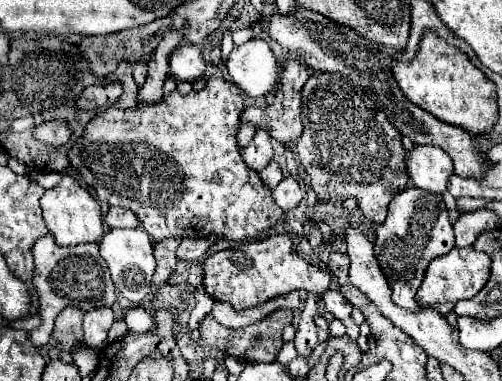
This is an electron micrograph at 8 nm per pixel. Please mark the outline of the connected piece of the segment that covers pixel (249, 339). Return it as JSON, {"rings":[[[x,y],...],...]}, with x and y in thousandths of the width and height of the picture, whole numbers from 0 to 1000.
{"rings":[[[560,811],[560,816],[548,816],[540,822],[536,832],[528,832],[524,843],[512,843],[488,864],[456,864],[432,843],[424,827],[412,827],[408,843],[404,843],[404,858],[396,864],[400,869],[400,890],[428,921],[444,927],[444,932],[460,932],[460,937],[472,937],[472,942],[488,942],[488,948],[548,948],[552,942],[552,927],[564,906],[564,890],[560,890],[560,869],[580,848],[584,837],[584,816],[576,811]]]}

